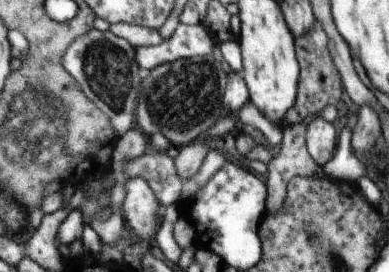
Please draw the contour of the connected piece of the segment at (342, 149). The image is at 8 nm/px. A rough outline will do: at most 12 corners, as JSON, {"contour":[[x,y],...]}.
{"contour":[[343,127],[335,159],[320,166],[331,179],[356,181],[364,166],[350,148],[352,129]]}

